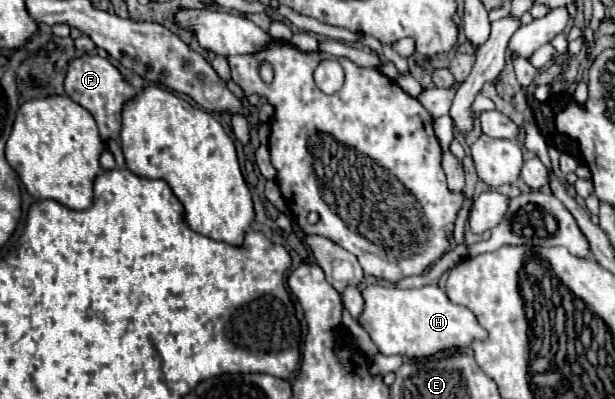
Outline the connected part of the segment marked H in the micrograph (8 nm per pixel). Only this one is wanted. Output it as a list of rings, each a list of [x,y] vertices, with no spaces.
[[[369,285],[361,291],[365,301],[359,315],[359,325],[369,333],[379,353],[403,357],[429,357],[439,349],[469,347],[475,339],[485,339],[487,331],[477,323],[477,317],[461,305],[455,305],[439,285],[419,289],[399,289],[395,285]]]

